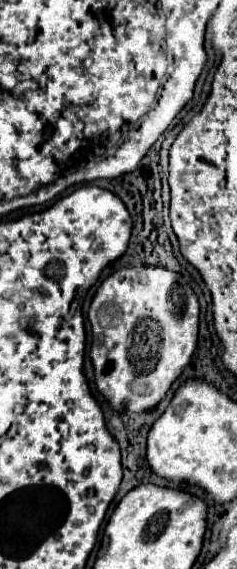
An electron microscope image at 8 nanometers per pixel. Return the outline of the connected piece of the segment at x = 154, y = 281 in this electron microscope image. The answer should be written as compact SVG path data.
M128 267L102 281L88 311L88 319L92 323L90 361L94 367L96 389L114 411L144 413L166 397L168 389L182 375L196 349L198 315L198 297L180 273L160 267Z

